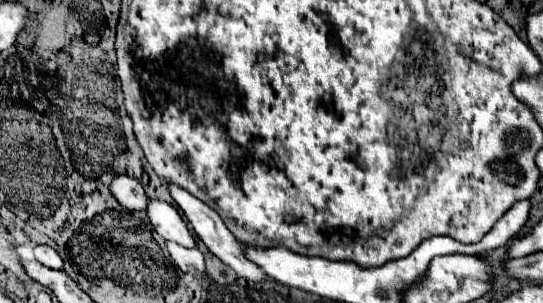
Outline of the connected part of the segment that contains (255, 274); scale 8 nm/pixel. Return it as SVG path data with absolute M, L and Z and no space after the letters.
M170 184L170 194L172 194L176 206L180 208L180 212L182 212L182 214L186 216L186 220L190 222L192 230L196 232L196 236L198 236L200 240L204 240L204 244L208 246L208 250L210 250L212 254L216 254L224 264L228 264L236 274L240 274L240 276L246 278L246 280L254 280L254 282L266 282L266 280L276 282L272 276L266 276L266 272L262 272L262 268L258 268L256 264L252 264L252 260L246 258L244 246L240 244L240 240L236 240L236 236L226 228L226 224L222 224L222 218L220 218L210 206L206 206L202 200L198 200L198 198L192 196L192 194L188 194L186 190L182 190L182 188L176 186L176 184Z

